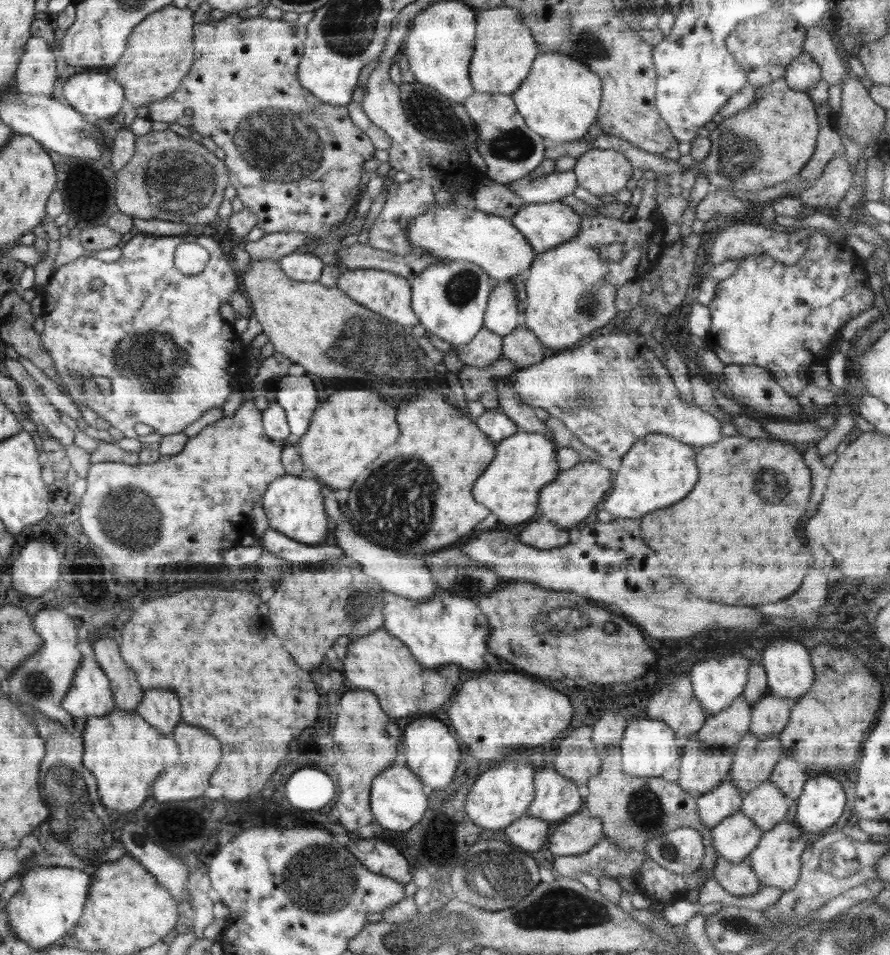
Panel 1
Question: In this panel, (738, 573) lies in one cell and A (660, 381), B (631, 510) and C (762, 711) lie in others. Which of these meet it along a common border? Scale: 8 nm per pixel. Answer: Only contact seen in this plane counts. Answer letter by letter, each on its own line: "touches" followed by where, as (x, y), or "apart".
A: touches (709, 444)
B: touches (685, 496)
C: apart

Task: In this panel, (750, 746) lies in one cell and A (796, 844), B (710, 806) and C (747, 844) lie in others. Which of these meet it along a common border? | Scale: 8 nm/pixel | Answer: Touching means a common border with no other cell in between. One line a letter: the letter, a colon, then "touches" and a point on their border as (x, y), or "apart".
A: apart
B: touches (735, 785)
C: apart

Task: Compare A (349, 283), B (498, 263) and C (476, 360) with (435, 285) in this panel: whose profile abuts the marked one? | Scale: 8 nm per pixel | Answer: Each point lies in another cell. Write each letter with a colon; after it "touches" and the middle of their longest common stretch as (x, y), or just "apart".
A: touches (410, 302)
B: touches (477, 265)
C: touches (470, 339)

